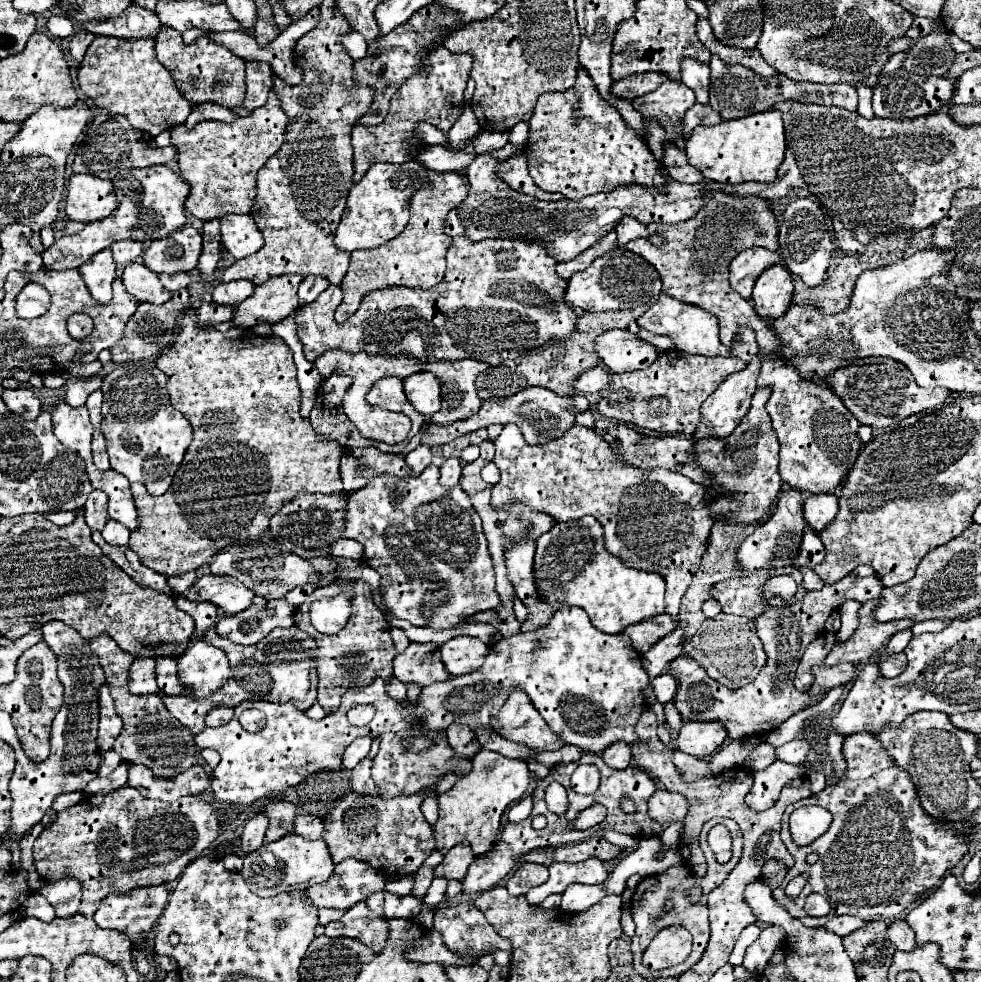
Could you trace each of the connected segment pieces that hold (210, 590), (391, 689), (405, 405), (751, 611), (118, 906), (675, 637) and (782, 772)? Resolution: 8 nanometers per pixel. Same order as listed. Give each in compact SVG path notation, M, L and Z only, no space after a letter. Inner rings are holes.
M204 575L188 591L190 601L208 601L226 613L234 615L252 605L254 593L232 577Z
M396 677L390 679L390 683L386 685L386 689L388 689L388 695L394 701L406 701L406 687L402 687L402 683Z
M386 377L386 379L376 381L370 389L370 403L378 405L382 409L388 409L388 411L408 415L412 421L412 435L410 437L414 437L420 431L420 427L424 425L424 417L406 399L404 389L402 389L402 379L398 379L398 377Z
M784 567L778 569L760 569L760 571L754 571L752 575L740 575L740 577L730 577L730 579L724 579L716 585L710 587L710 597L716 599L722 607L722 613L728 613L728 615L744 615L748 619L756 619L760 617L760 613L764 613L764 609L770 609L770 607L784 607L784 605L790 605L802 598L806 591L802 587L802 573L798 571L796 567ZM772 574L789 575L796 579L798 591L794 597L794 600L786 602L779 596L773 596L770 601L764 599L762 595L762 587L766 583L766 579Z
M164 885L160 887L140 887L130 893L118 893L118 895L108 895L102 903L100 909L94 915L94 921L102 929L116 929L116 931L126 931L128 937L132 939L134 945L140 945L140 937L146 937L150 929L154 927L156 919L160 917L164 905L168 903L168 891Z
M676 629L674 633L660 639L648 653L642 655L642 663L646 673L650 675L650 681L662 673L662 669L672 663L678 655L682 655L682 643L686 633L682 629Z
M774 761L770 767L756 771L754 773L754 787L746 795L746 805L754 811L770 809L774 805L774 801L778 799L782 787L802 773L804 773L802 767L782 763L782 761Z

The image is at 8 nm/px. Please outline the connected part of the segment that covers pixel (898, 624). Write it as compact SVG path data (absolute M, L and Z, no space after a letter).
M874 597L872 601L866 601L860 607L860 625L854 631L854 635L846 643L836 643L834 649L828 653L824 665L840 665L840 663L860 663L868 657L872 657L880 647L888 643L888 639L912 627L914 623L910 619L900 619L900 621L890 621L890 623L880 623L874 619L874 611L878 605L880 597Z

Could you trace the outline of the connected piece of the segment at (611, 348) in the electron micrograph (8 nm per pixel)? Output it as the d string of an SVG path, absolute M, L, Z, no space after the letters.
M610 329L600 337L596 337L594 349L600 361L612 373L628 373L644 369L658 355L658 349L654 345L640 341L638 337L630 335L624 329Z

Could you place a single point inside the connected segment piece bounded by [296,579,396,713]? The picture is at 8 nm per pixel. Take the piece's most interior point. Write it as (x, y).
(363, 650)

